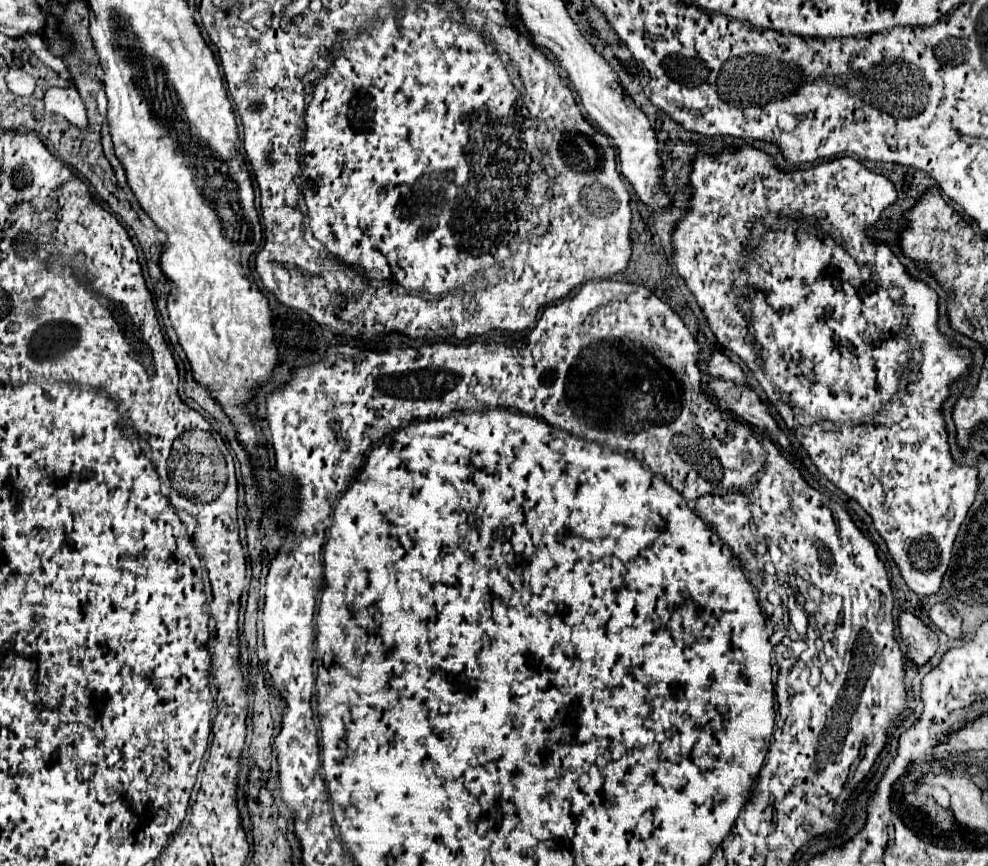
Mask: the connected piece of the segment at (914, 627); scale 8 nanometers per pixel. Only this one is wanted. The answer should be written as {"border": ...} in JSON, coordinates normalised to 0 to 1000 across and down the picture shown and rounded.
{"border":[[[914,707],[910,714],[910,725],[916,744],[920,746],[920,755],[928,769],[936,769],[942,758],[948,753],[948,732],[940,723],[936,723],[926,709]]]}

